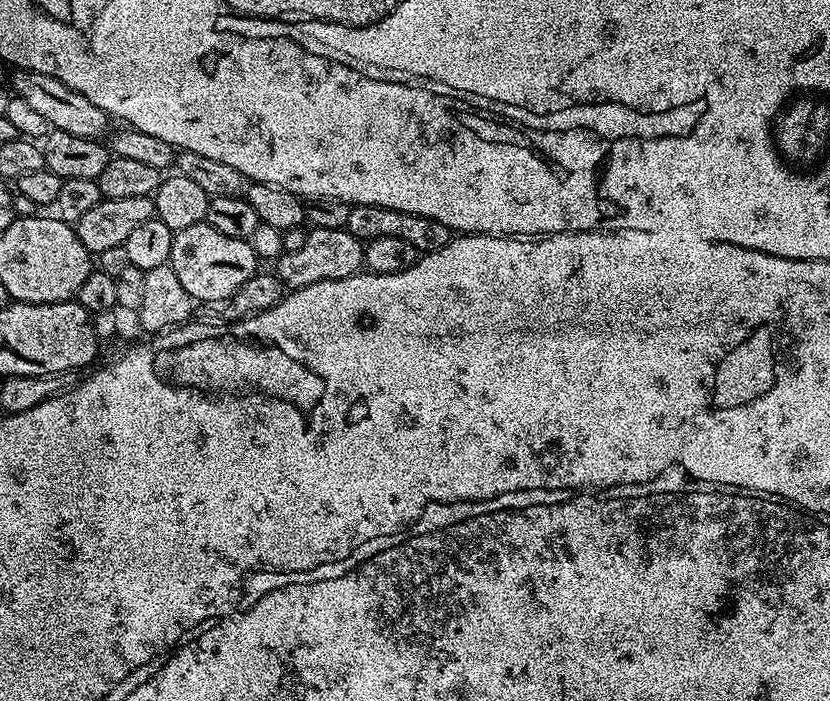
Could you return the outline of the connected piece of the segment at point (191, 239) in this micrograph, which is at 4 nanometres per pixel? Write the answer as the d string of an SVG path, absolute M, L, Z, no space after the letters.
M207 222L186 226L186 230L172 233L170 263L174 274L178 274L178 282L186 286L186 294L202 304L230 298L230 294L234 294L242 282L258 271L258 261L249 241L229 238Z

